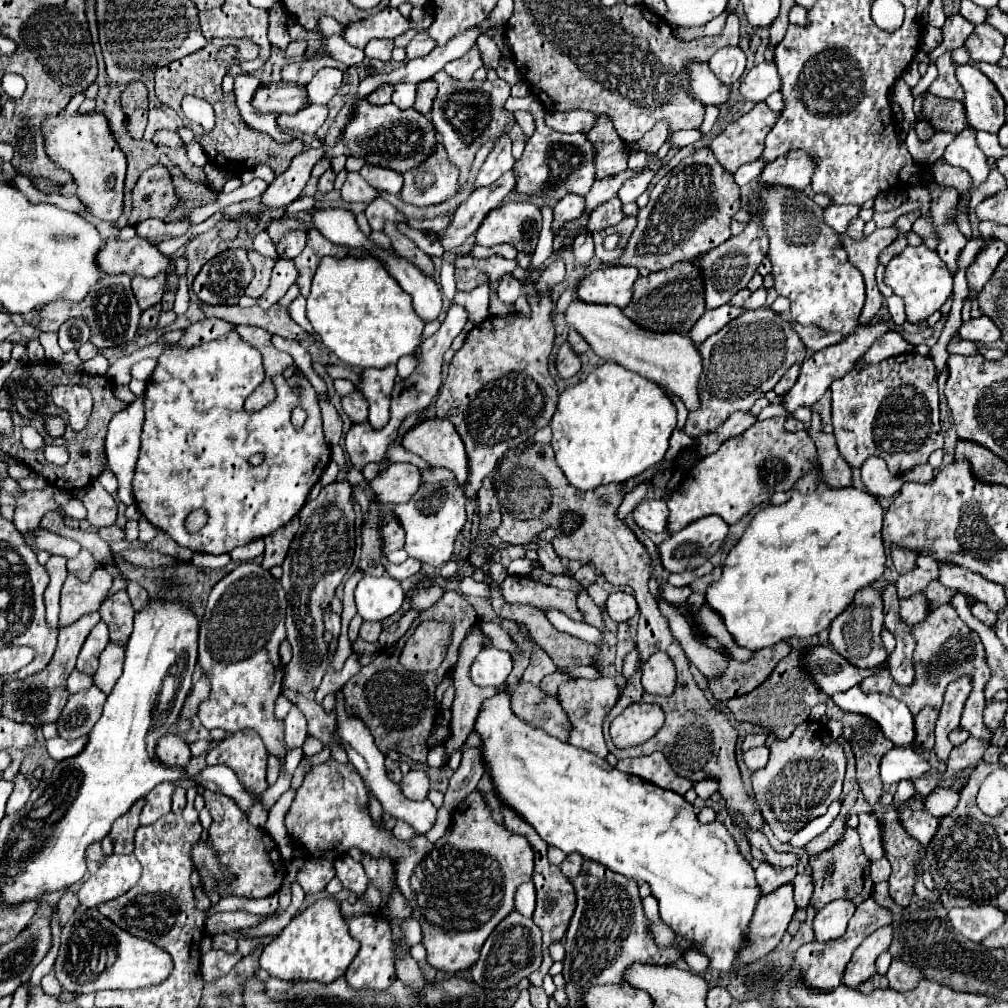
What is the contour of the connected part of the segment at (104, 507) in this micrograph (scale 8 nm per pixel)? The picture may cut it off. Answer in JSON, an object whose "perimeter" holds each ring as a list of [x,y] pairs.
{"perimeter":[[[98,480],[88,486],[86,496],[82,498],[88,510],[88,522],[96,528],[112,526],[116,522],[116,500],[102,488]]]}

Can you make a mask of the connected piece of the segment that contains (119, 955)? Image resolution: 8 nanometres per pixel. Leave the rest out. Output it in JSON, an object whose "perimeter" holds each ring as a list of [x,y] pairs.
{"perimeter":[[[76,908],[60,934],[60,948],[54,962],[54,974],[62,988],[72,994],[98,990],[136,990],[166,980],[172,970],[172,958],[148,940],[136,938],[118,928],[96,908]]]}

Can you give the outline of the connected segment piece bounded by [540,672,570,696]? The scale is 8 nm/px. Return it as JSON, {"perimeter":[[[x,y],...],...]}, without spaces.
{"perimeter":[[[556,672],[556,674],[552,674],[552,676],[546,676],[546,678],[542,680],[540,688],[542,688],[546,694],[550,694],[550,696],[556,696],[556,690],[558,690],[558,686],[560,686],[562,682],[566,682],[566,680],[570,680],[570,676]]]}

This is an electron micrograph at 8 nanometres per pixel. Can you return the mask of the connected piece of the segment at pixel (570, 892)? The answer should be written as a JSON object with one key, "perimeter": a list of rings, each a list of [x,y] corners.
{"perimeter":[[[500,806],[500,808],[502,808],[502,812],[504,812],[506,828],[508,828],[510,832],[518,832],[518,834],[522,834],[524,838],[528,838],[530,844],[532,844],[532,848],[534,848],[534,852],[536,852],[536,868],[534,868],[534,876],[532,876],[532,882],[534,882],[534,886],[536,886],[536,910],[534,910],[532,920],[534,920],[534,924],[542,930],[542,954],[544,954],[544,960],[542,960],[542,966],[540,966],[534,974],[528,976],[528,982],[530,982],[532,986],[542,986],[542,978],[548,974],[550,966],[554,964],[552,958],[550,958],[550,954],[548,954],[548,946],[550,946],[552,942],[560,942],[560,940],[564,938],[566,928],[568,928],[570,918],[572,918],[574,908],[576,908],[576,894],[574,894],[574,886],[570,884],[570,880],[568,880],[566,876],[562,876],[562,872],[558,870],[558,866],[552,866],[552,864],[548,862],[548,858],[546,858],[546,848],[548,848],[548,844],[534,832],[534,828],[530,828],[530,824],[526,824],[526,822],[524,822],[518,814],[514,814],[510,808],[506,808],[506,806]]]}

